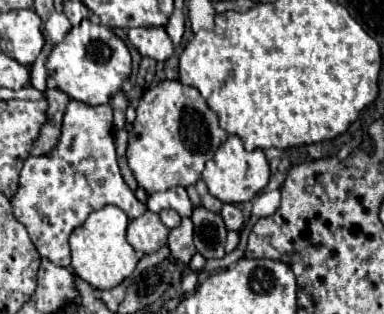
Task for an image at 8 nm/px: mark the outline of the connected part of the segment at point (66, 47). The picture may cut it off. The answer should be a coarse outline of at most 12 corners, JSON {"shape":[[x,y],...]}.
{"shape":[[84,19],[46,61],[70,99],[108,103],[132,71],[112,29]]}

